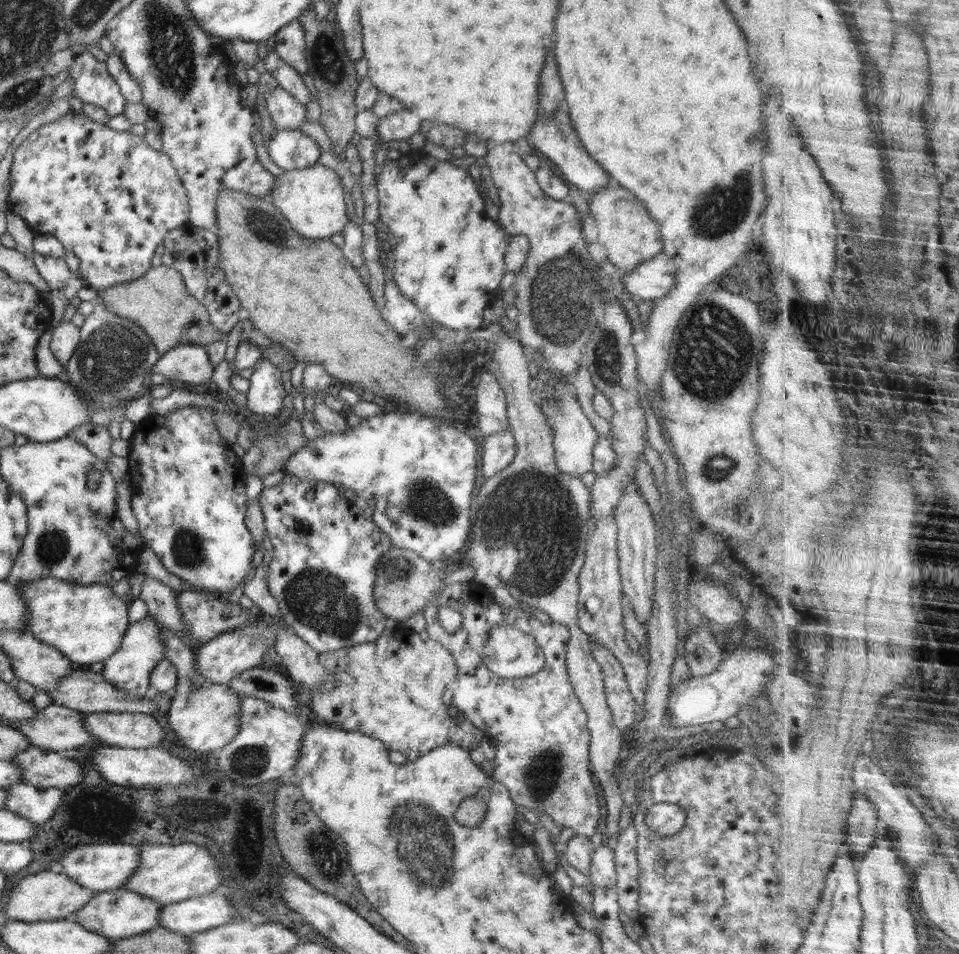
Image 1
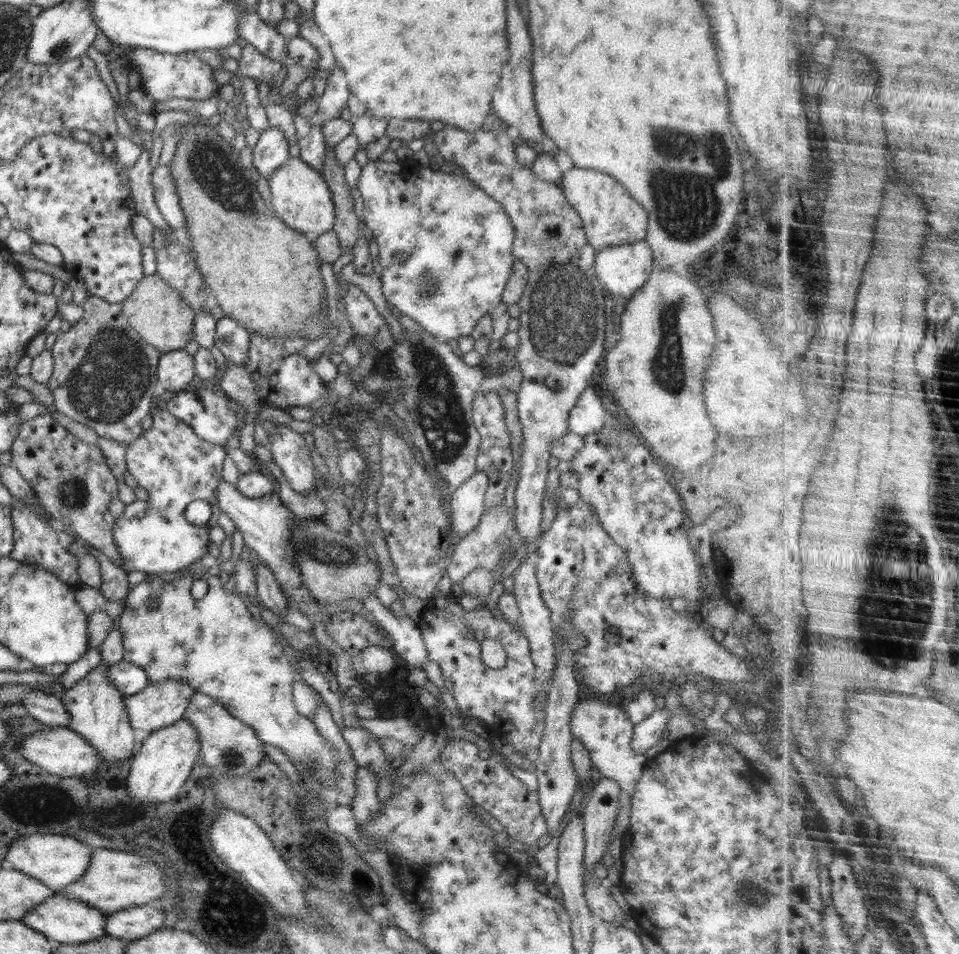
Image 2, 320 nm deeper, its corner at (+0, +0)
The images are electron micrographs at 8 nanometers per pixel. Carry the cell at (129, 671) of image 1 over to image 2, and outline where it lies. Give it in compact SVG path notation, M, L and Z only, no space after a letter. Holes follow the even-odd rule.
M100 662L86 678L79 680L60 698L64 708L69 712L69 729L85 738L99 753L106 767L108 762L124 762L136 752L134 728L126 712L126 694L120 692L107 676L111 666Z

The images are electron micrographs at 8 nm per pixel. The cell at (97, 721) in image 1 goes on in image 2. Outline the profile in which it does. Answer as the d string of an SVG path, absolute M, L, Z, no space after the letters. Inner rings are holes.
M34 691L26 693L19 703L26 709L28 715L38 722L51 727L60 724L59 727L69 728L69 712L64 708L61 699L54 695Z

